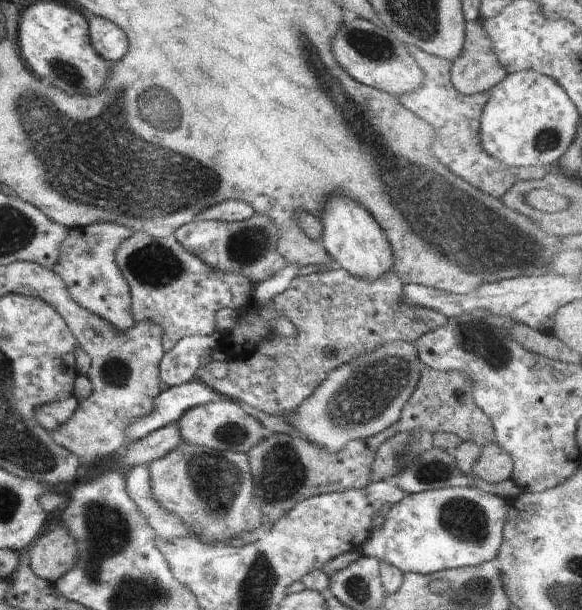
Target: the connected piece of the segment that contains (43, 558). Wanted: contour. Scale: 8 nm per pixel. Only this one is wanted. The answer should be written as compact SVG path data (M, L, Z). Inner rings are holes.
M53 524L43 536L37 539L27 549L29 551L29 564L33 572L43 578L43 580L55 583L66 575L78 559L78 548L76 547L75 537L68 531L64 524Z

